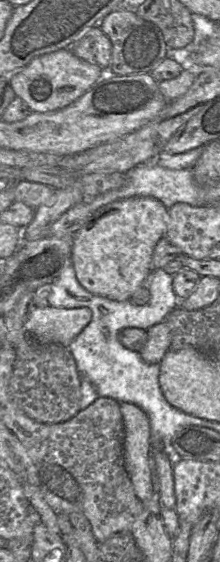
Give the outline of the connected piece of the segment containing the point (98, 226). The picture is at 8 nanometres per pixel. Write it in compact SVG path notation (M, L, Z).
M129 197L98 208L74 235L71 259L78 282L90 293L126 301L152 272L152 256L167 229L167 208L153 197Z

